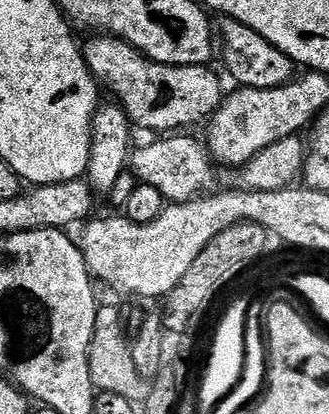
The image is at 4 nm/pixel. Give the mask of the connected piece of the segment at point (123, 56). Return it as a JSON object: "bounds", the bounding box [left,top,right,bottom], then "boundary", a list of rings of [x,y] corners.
{"bounds":[82,32,224,132],"boundary":[[[98,32],[84,42],[82,55],[88,64],[91,74],[99,83],[110,85],[115,94],[117,105],[121,106],[127,118],[135,127],[142,130],[162,130],[158,132],[182,132],[185,126],[194,126],[197,122],[205,123],[218,110],[224,97],[222,82],[205,66],[165,66],[146,58],[134,46],[128,45],[125,38],[115,38],[109,32]]]}

